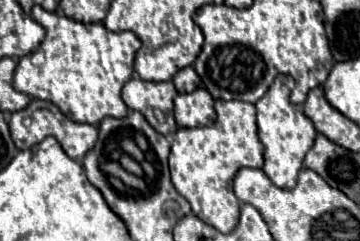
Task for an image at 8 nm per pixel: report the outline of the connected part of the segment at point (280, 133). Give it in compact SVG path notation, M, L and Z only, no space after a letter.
M278 74L268 88L268 92L256 102L256 118L258 118L258 138L264 144L264 172L266 176L280 188L294 188L298 172L302 168L302 160L306 152L312 148L316 130L312 120L304 114L304 108L290 102L292 78L286 74Z

